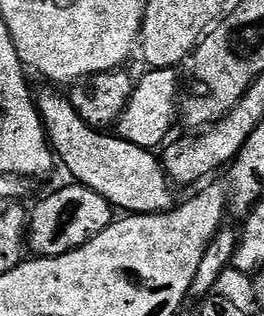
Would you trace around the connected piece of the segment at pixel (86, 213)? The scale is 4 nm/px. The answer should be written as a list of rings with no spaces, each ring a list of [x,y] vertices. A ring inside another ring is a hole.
[[[70,182],[70,187],[61,187],[53,191],[29,215],[27,247],[34,256],[50,259],[63,257],[83,245],[87,245],[103,229],[115,221],[115,208],[95,189],[87,189],[82,183]]]

